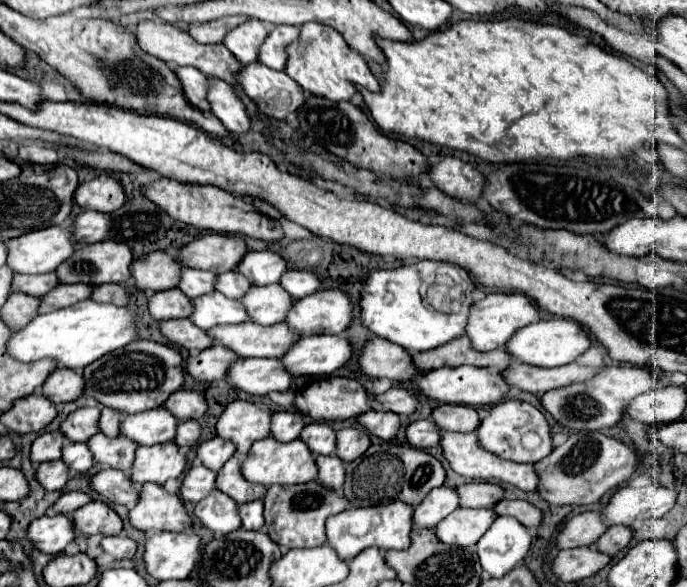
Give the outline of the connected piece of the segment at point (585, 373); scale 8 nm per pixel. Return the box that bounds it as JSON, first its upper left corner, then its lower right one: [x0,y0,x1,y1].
[499,361,597,395]

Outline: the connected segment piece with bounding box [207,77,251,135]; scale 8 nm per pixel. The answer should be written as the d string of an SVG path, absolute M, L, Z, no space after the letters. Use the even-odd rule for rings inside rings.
M209 77L207 99L211 103L213 115L225 125L225 129L229 133L243 135L249 131L251 121L249 121L249 115L245 111L245 105L241 103L241 99L233 91L233 87L229 87L229 83Z

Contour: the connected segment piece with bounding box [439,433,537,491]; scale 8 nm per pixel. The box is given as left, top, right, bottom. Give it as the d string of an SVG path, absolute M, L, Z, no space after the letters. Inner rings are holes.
M443 433L441 435L441 449L445 459L449 461L451 469L467 479L475 479L475 481L503 481L509 483L517 489L523 491L535 491L537 489L537 473L533 469L533 465L521 465L521 463L513 463L513 461L505 461L489 451L485 451L483 447L477 447L477 437L475 433Z

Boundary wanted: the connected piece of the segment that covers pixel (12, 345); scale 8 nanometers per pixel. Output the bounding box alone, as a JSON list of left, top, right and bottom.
[7,299,137,369]

